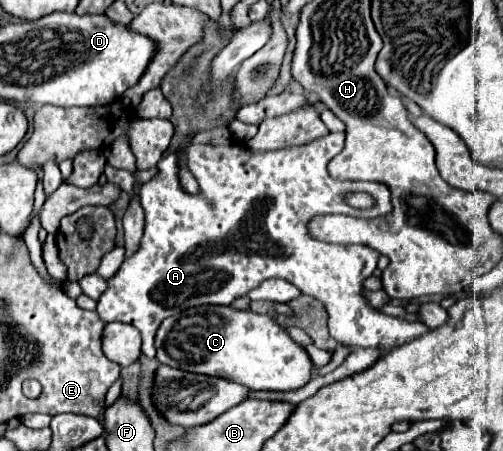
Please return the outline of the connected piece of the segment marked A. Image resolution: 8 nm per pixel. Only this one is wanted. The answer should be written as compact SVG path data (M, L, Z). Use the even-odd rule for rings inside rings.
M328 134L324 136L324 140L314 140L314 144L306 144L302 148L284 148L280 152L248 152L242 144L232 144L232 146L186 146L182 150L184 158L186 158L186 168L190 170L190 174L194 174L194 178L198 180L200 184L200 192L198 194L188 194L182 186L180 186L180 158L176 156L176 152L164 156L158 164L160 168L160 176L156 176L156 180L144 184L144 188L140 190L140 204L144 208L144 214L146 214L146 226L144 226L144 236L140 240L140 248L138 252L134 252L132 256L128 256L122 266L118 268L118 272L108 278L108 288L104 290L104 294L100 296L98 300L98 316L104 320L104 322L126 322L126 324L132 324L134 328L140 330L142 334L142 354L146 354L148 358L154 358L156 350L154 350L154 334L156 334L156 328L160 326L160 322L168 316L174 316L174 314L180 314L184 312L186 308L192 308L192 306L202 306L202 304L214 304L214 306L230 306L236 298L242 298L242 296L248 296L250 290L258 288L264 280L268 278L284 278L288 282L292 282L302 294L308 294L316 300L320 300L328 312L328 330L330 330L330 336L350 348L350 350L356 350L356 348L378 348L378 350L390 350L390 348L398 348L406 342L412 342L424 334L430 332L430 328L422 322L406 322L402 318L396 318L396 316L388 316L384 312L380 312L378 308L374 308L366 298L364 298L364 280L368 276L372 276L372 272L376 270L376 264L378 264L378 258L380 254L370 248L370 246L364 246L364 244L352 244L352 246L338 246L338 244L324 244L324 242L318 242L318 240L312 240L306 232L306 222L312 218L312 214L350 214L350 216L356 216L356 218L366 218L366 220L372 220L372 218L380 218L380 216L386 216L392 212L392 202L390 202L390 190L380 184L380 182L338 182L334 178L330 178L328 174L328 162L344 148L344 134ZM344 192L368 192L376 198L376 206L370 208L370 210L356 210L356 208L350 208L346 202L344 202Z

